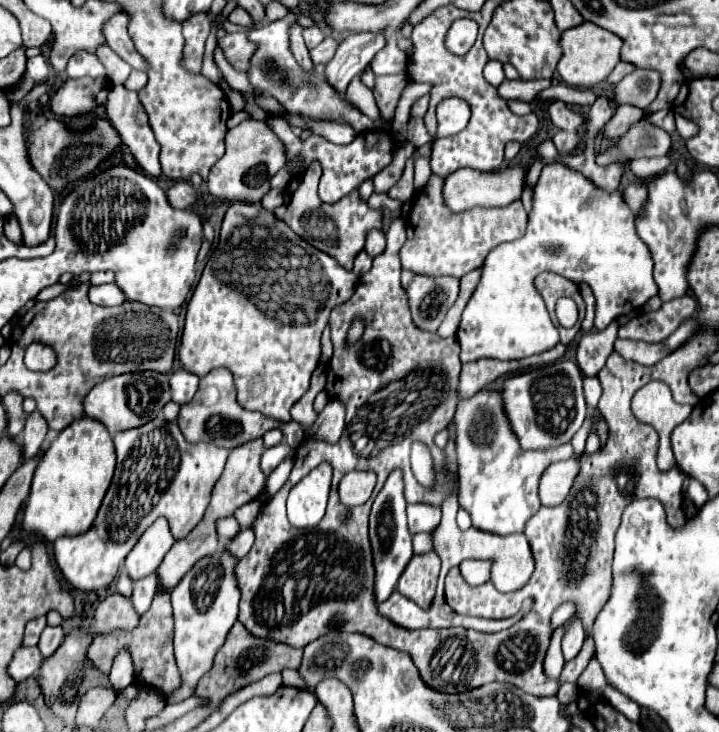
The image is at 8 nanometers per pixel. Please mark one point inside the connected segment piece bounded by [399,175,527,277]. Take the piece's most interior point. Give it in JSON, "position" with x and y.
{"position":[439,242]}

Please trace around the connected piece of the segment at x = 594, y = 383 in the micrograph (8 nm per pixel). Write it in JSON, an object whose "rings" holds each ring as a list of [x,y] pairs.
{"rings":[[[585,377],[585,399],[587,399],[587,407],[595,409],[599,403],[599,395],[601,395],[601,385],[597,377]]]}

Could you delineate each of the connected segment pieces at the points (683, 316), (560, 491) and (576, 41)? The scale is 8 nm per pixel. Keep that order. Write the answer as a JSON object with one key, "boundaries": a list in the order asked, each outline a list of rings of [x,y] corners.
{"boundaries":[[[[689,295],[683,299],[673,299],[661,305],[661,309],[643,313],[631,319],[627,325],[619,329],[621,339],[639,339],[647,343],[665,341],[683,321],[691,319],[697,311],[697,301]]],[[[573,455],[567,461],[551,463],[539,479],[539,497],[545,507],[557,507],[571,491],[571,483],[579,475],[579,457]]],[[[583,21],[579,27],[571,27],[571,31],[563,31],[559,39],[559,47],[563,51],[557,71],[565,83],[571,87],[593,87],[609,77],[613,67],[619,63],[619,53],[623,47],[623,39],[607,29],[599,29],[591,21]]]]}

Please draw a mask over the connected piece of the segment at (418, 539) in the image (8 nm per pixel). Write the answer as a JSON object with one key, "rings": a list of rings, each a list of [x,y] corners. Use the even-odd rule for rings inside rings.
{"rings":[[[445,499],[441,509],[443,509],[443,519],[441,519],[441,525],[435,529],[435,533],[413,535],[413,551],[415,553],[433,551],[433,543],[435,543],[435,553],[441,557],[441,575],[438,577],[435,599],[431,603],[433,607],[443,607],[443,603],[447,605],[444,594],[445,575],[453,565],[459,565],[463,559],[487,559],[487,561],[491,561],[491,581],[503,593],[517,591],[519,587],[523,587],[527,583],[527,579],[533,573],[533,555],[531,555],[529,543],[527,543],[523,533],[501,537],[501,535],[491,535],[489,531],[479,531],[475,527],[461,531],[457,521],[455,521],[457,499]]]}

